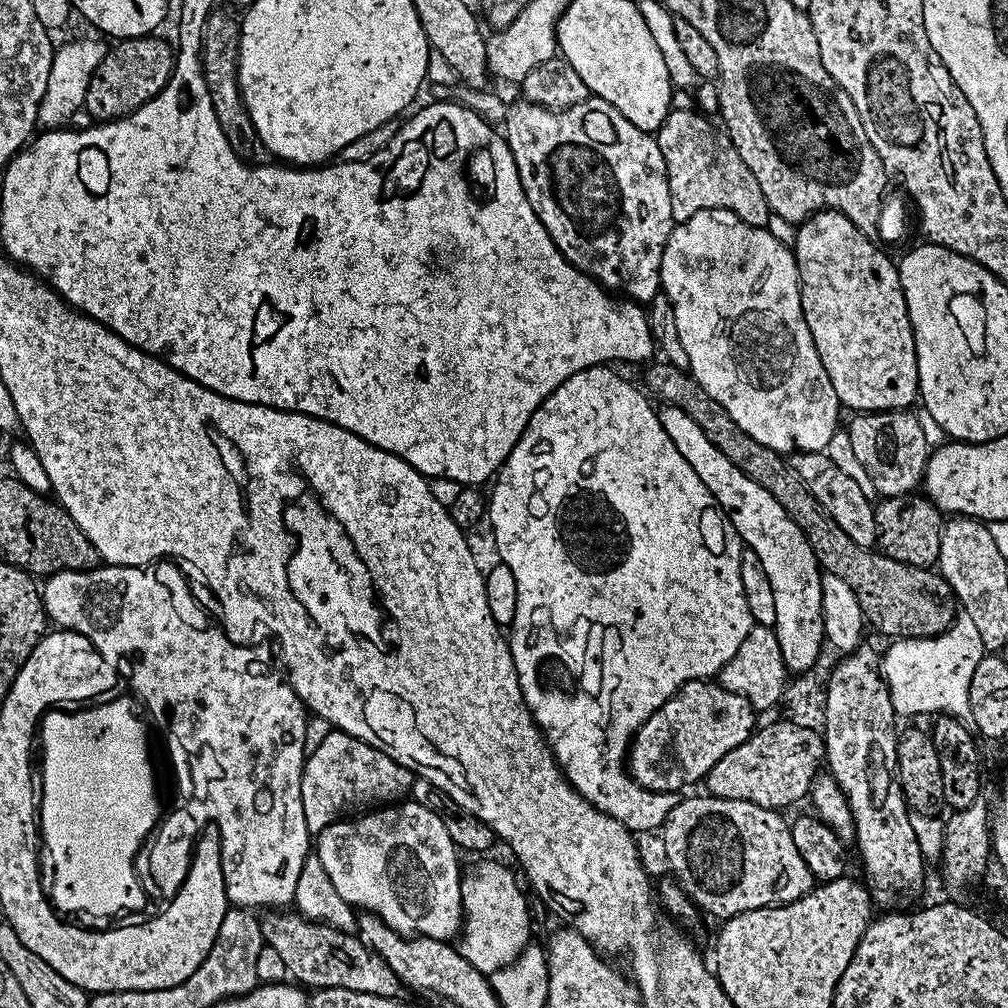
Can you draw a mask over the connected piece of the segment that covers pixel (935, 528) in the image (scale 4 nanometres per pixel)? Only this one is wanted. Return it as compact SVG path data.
M923 494L886 496L875 505L875 509L876 543L881 553L898 562L906 562L906 566L918 566L919 568L932 568L939 561L942 530L946 520L940 509L927 496Z

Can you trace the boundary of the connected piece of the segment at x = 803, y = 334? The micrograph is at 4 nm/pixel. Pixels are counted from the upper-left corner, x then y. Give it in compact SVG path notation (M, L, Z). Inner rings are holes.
M698 210L694 218L677 223L672 233L668 235L668 241L662 254L662 266L660 267L660 287L663 295L674 306L674 322L678 322L678 338L682 338L682 350L686 350L686 358L690 358L690 366L687 371L700 383L702 390L714 398L730 414L730 418L736 424L753 426L752 424L784 424L784 448L785 453L793 452L823 452L827 449L832 435L838 431L836 424L840 420L842 405L838 394L834 394L834 386L830 382L830 374L826 374L826 366L822 366L822 358L818 358L818 350L814 346L814 338L810 338L810 326L806 326L806 318L802 314L802 302L800 301L800 275L796 258L791 247L788 248L775 236L768 232L767 227L755 228L742 218L738 218L730 210Z

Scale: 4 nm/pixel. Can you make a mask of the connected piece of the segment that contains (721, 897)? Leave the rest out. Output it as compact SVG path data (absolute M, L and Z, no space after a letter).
M701 794L681 799L670 810L662 825L664 832L664 856L672 867L671 875L684 887L684 893L701 913L720 916L721 921L759 908L774 908L777 904L789 904L811 892L814 881L810 868L802 862L798 846L794 846L789 821L783 820L774 808L763 808L745 800L727 800Z

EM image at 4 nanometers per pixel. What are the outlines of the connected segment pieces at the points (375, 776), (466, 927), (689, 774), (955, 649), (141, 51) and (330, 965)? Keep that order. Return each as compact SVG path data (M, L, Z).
M339 730L326 734L318 750L307 753L300 783L309 833L318 834L337 820L403 801L412 791L413 779L409 768L382 754L382 750Z
M488 858L477 859L480 861L469 872L467 869L460 881L464 919L458 936L458 947L462 958L466 958L466 962L470 962L474 970L491 974L505 968L507 964L513 964L520 957L521 950L528 947L532 916L528 913L525 889L517 873L512 873L506 865L499 864L496 860L484 859Z
M711 679L691 680L637 730L626 757L630 775L651 792L679 793L687 784L703 781L718 758L746 742L757 727L758 713L742 698Z
M957 615L954 623L942 634L930 638L910 638L909 640L892 640L888 649L883 649L879 669L886 686L890 690L890 702L894 706L897 717L924 716L927 712L952 716L963 722L971 721L970 710L970 678L974 678L974 670L978 670L978 662L986 654L982 646L982 638L978 638L978 626L969 616Z
M149 34L146 36L129 36L121 39L119 42L105 51L102 62L98 62L98 66L94 70L94 74L90 78L90 86L86 90L86 98L84 99L83 111L89 112L96 122L107 122L110 120L121 120L124 116L131 116L133 112L137 112L139 108L146 102L150 102L150 98L158 95L168 84L168 77L172 74L172 66L174 63L174 48L171 43L168 44L164 40L159 40L159 35Z
M272 910L265 916L268 917L260 920L264 943L278 950L288 976L297 985L308 990L345 988L375 996L401 995L402 985L394 970L359 935L331 928L329 924L316 924L295 910Z

